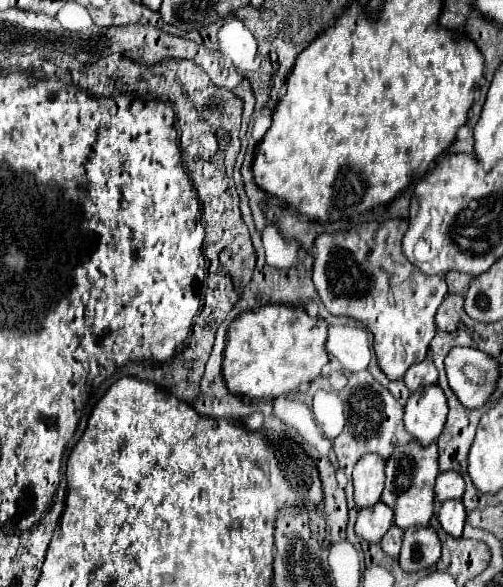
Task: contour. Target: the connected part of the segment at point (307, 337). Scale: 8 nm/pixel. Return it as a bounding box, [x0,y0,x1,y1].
[222,304,328,398]

